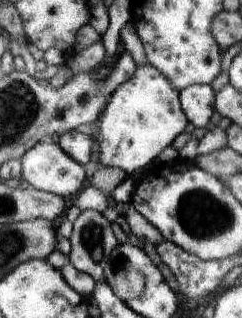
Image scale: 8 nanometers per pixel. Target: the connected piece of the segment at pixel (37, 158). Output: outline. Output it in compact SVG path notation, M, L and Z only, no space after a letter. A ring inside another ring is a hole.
M50 140L31 147L22 159L21 178L36 189L72 201L84 187L86 173L82 165L68 157Z

